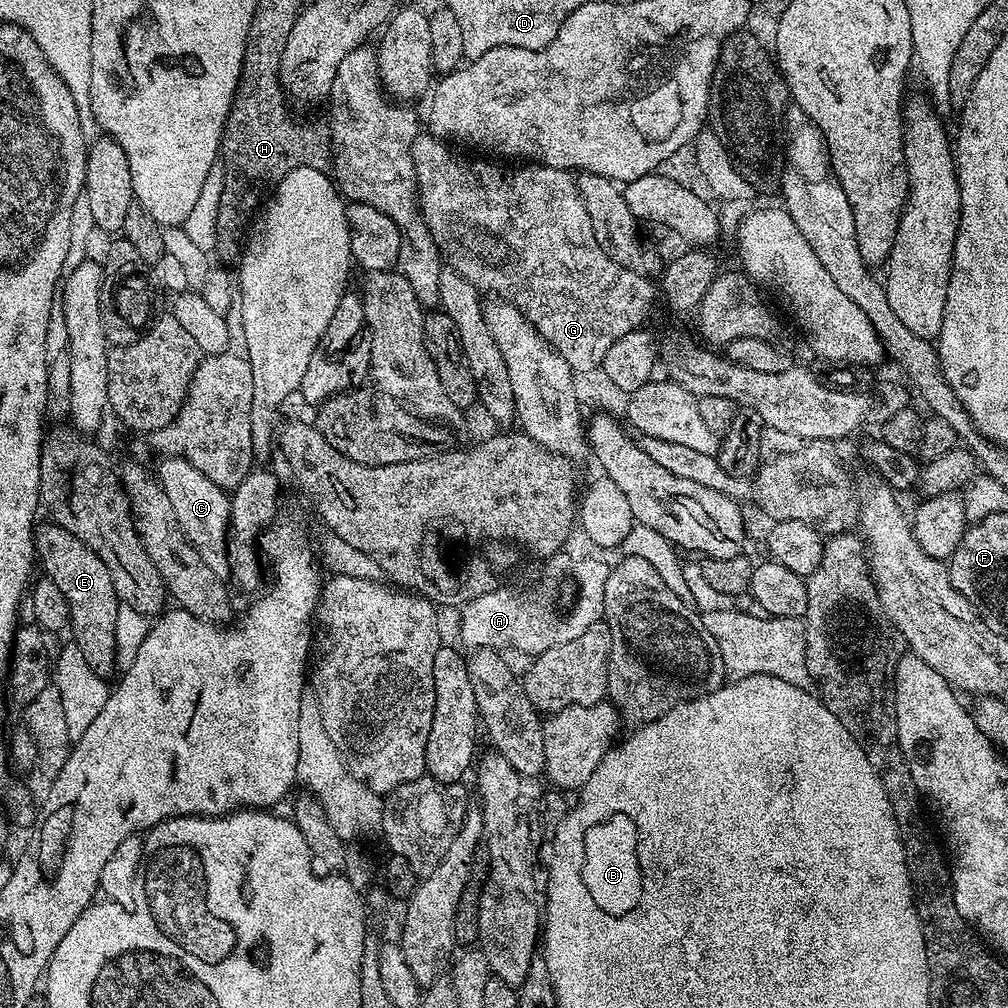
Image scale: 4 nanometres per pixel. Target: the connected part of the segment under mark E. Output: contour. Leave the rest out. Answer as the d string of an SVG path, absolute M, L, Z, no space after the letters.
M51 522L41 523L34 532L34 556L44 567L43 575L62 590L62 598L68 603L71 639L82 650L83 657L90 662L100 676L110 677L116 668L116 627L118 626L118 610L121 602L116 596L114 582L110 582L110 570L90 550L86 542L82 542L70 530L62 530L62 526Z

